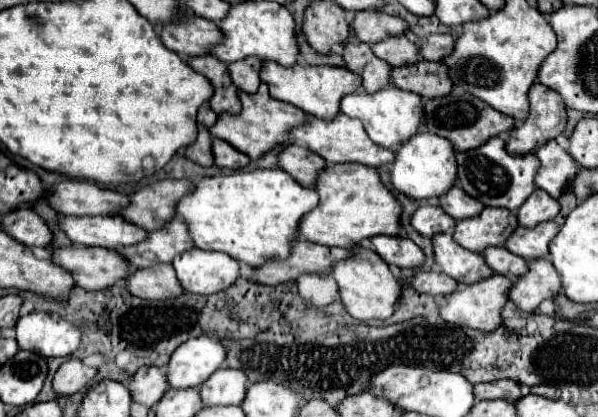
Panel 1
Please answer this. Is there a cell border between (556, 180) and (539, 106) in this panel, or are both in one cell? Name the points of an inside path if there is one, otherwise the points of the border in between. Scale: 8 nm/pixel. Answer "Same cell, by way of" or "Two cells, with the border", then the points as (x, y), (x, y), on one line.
Two cells, with the border (535, 152), (537, 151), (537, 148), (544, 146), (546, 141), (555, 139)

